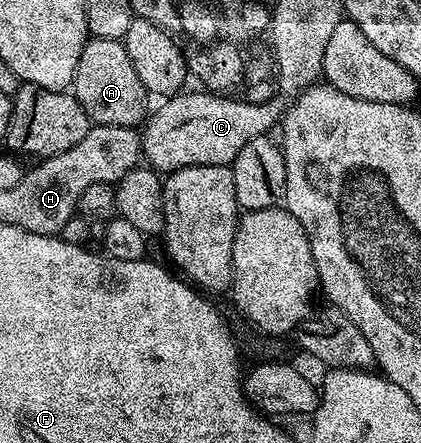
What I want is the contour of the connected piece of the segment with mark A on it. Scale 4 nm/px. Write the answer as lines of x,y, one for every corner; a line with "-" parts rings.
92,37
85,43
76,68
74,95
86,111
89,122
98,125
136,127
150,113
150,105
148,109
150,95
146,87
142,87
142,79
138,79
134,71
134,63
130,63
130,55
126,55
123,41

